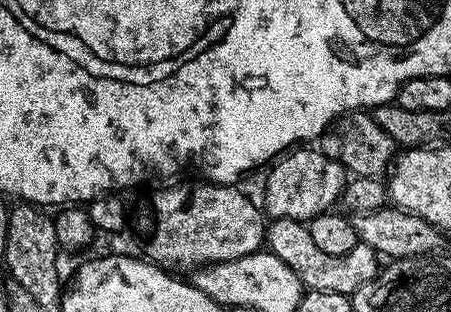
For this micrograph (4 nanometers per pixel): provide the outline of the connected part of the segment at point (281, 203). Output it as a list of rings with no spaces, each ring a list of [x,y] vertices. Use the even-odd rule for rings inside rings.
[[[305,149],[290,150],[288,154],[278,158],[268,168],[268,171],[270,171],[269,176],[265,179],[265,203],[263,202],[263,207],[270,220],[300,219],[308,221],[317,215],[322,215],[324,211],[330,210],[334,206],[333,202],[336,199],[338,202],[342,198],[347,182],[347,170],[344,164],[338,159],[329,159],[320,149],[314,149],[314,151],[301,150]]]

